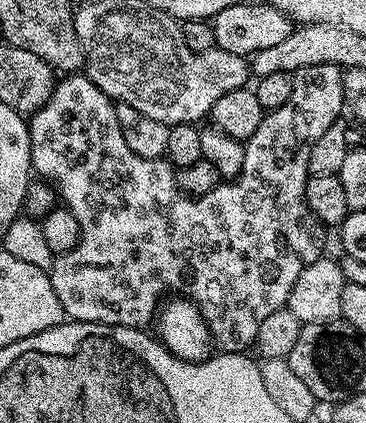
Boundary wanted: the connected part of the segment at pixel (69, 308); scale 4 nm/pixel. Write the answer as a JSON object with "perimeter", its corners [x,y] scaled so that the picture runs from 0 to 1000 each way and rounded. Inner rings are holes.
{"perimeter":[[[869,149],[869,158],[825,158],[811,173],[798,175],[792,234],[781,234],[781,243],[770,243],[770,253],[730,260],[716,291],[705,291],[705,310],[694,310],[694,319],[683,319],[683,329],[667,336],[672,376],[661,376],[661,404],[653,414],[639,423],[615,426],[596,442],[585,442],[585,452],[574,452],[563,461],[519,466],[486,442],[481,400],[459,378],[448,371],[388,376],[388,366],[366,366],[366,357],[355,357],[355,348],[344,348],[344,329],[333,329],[333,300],[322,300],[317,248],[303,229],[290,227],[235,177],[167,180],[153,194],[137,234],[98,267],[85,270],[77,286],[77,317],[82,319],[90,411],[142,440],[158,459],[161,473],[202,508],[219,539],[219,563],[208,582],[191,593],[161,600],[145,615],[137,638],[148,688],[158,695],[178,742],[202,759],[393,778],[418,766],[443,707],[462,697],[489,697],[495,704],[527,712],[546,728],[546,740],[557,749],[557,761],[568,766],[568,785],[577,787],[582,809],[593,818],[601,816],[598,823],[609,832],[661,835],[686,827],[699,813],[705,771],[738,745],[749,745],[749,735],[784,723],[792,688],[803,678],[803,669],[814,669],[814,650],[825,650],[825,641],[836,641],[836,631],[855,626],[869,610],[888,605],[885,551],[891,551],[891,541],[874,530],[874,520],[852,506],[836,480],[836,433],[847,416],[842,388],[858,338],[869,338],[869,329],[899,307],[907,293],[932,284],[934,270],[943,265],[937,236],[923,234],[921,220],[934,213],[937,184],[929,156],[902,149]]]}

